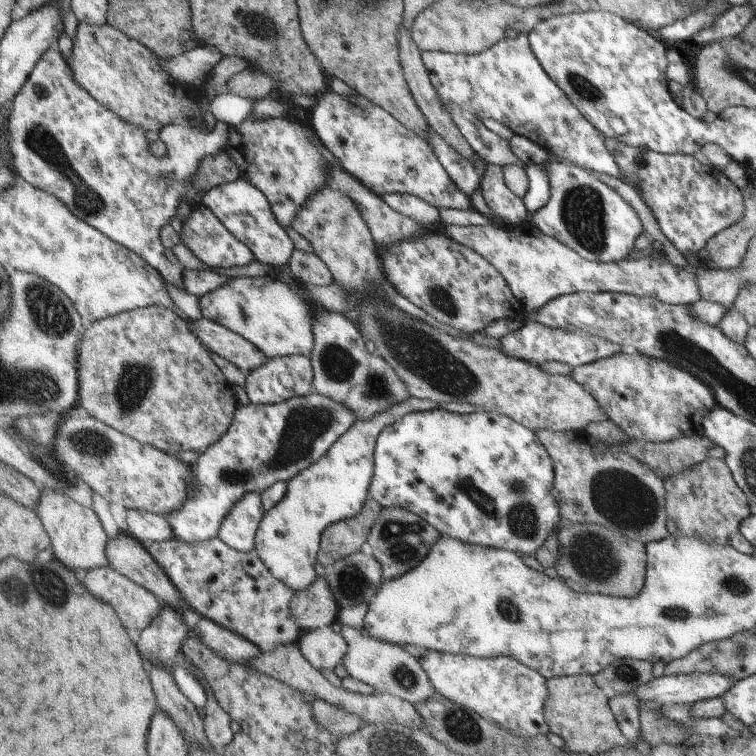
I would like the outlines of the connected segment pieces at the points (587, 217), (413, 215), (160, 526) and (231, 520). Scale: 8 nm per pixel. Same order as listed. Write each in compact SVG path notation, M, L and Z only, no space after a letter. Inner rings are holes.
M546 161L545 164L551 183L551 199L543 209L533 212L529 222L588 261L610 263L626 258L642 230L630 204L606 184L592 178L586 169L559 162Z
M390 192L381 197L392 210L400 212L403 216L408 216L416 222L436 224L441 221L439 209L432 204L428 204L426 200L413 196L412 194L397 194Z
M127 510L129 533L138 541L164 541L174 539L174 532L168 520L162 514L143 512L140 510Z
M244 494L224 516L218 530L218 539L236 551L254 550L256 530L264 514L266 512L261 502L261 494Z

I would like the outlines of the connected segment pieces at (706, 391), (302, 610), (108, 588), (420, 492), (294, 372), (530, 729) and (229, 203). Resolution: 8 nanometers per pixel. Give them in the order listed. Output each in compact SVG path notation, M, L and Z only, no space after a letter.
M625 350L610 358L600 358L592 364L577 367L573 370L572 376L579 386L599 400L608 421L616 422L616 426L622 426L630 438L639 441L669 442L684 436L703 434L704 418L720 406L712 388L688 370L682 370L669 361L654 359L635 350Z
M324 577L316 578L306 590L295 592L291 602L300 632L330 627L337 621L339 608Z
M96 568L89 572L85 578L86 588L92 592L92 596L108 602L110 606L114 606L114 610L119 616L124 618L124 624L130 628L144 630L146 626L150 626L156 617L160 616L160 606L163 604L156 598L156 595L146 588L139 586L138 583L132 582L132 579L122 572L110 568Z
M433 409L410 412L382 430L375 446L375 477L371 499L382 507L406 508L422 516L443 536L460 542L535 555L547 539L562 528L558 495L554 489L551 455L530 428L507 415L475 411L454 414Z
M288 354L288 356L268 357L263 366L250 371L246 376L244 389L251 404L270 405L288 401L293 397L310 395L314 391L312 382L315 382L315 372L311 359L302 354Z
M430 650L426 656L419 659L424 670L428 672L428 678L432 680L432 686L438 694L444 698L469 708L476 712L484 720L492 721L503 726L516 736L546 736L550 732L548 728L545 709L550 696L550 683L540 675L538 671L531 669L510 656L496 656L496 658L482 658L476 656L462 656L462 654L444 654Z
M239 179L236 183L212 188L204 193L202 203L220 219L220 222L224 223L224 226L227 226L227 230L236 239L250 248L257 260L275 269L282 269L288 265L289 259L295 252L295 245L279 222L276 222L275 214L272 214L270 203L265 196L245 180Z

